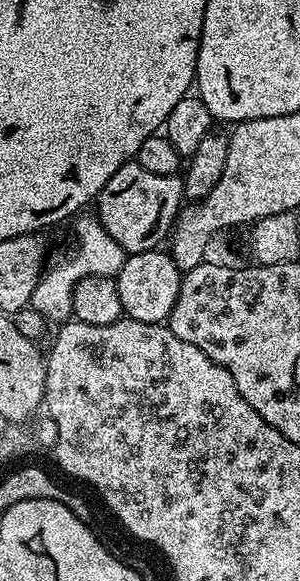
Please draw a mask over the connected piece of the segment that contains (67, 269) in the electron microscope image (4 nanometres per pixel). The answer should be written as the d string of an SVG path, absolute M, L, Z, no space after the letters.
M82 214L73 225L73 231L77 234L77 240L73 243L73 252L62 263L57 263L54 267L53 264L46 266L39 285L35 285L35 293L33 294L31 306L53 325L60 325L72 316L73 287L79 280L92 275L108 279L116 277L127 254L117 244L115 237L111 237L111 233L107 233L107 229L103 229L96 214Z

